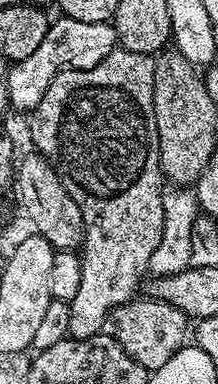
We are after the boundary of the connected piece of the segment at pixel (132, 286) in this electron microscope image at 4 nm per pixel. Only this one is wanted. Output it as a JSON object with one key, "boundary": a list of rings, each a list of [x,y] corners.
{"boundary":[[[117,48],[111,51],[108,59],[103,64],[89,69],[66,69],[63,73],[58,73],[52,79],[52,83],[48,83],[48,91],[44,91],[44,99],[40,99],[40,103],[36,103],[34,109],[29,110],[30,117],[30,141],[35,150],[41,151],[45,157],[54,164],[55,171],[60,175],[60,179],[64,183],[64,191],[68,191],[68,195],[72,195],[72,199],[76,199],[76,207],[80,207],[82,218],[84,219],[84,237],[80,246],[80,260],[82,266],[82,274],[80,275],[80,285],[76,290],[76,295],[68,304],[70,314],[68,315],[68,334],[76,339],[88,339],[94,337],[97,333],[103,332],[104,326],[107,324],[108,318],[119,305],[125,305],[126,302],[135,300],[138,289],[138,280],[142,277],[142,272],[147,272],[150,260],[152,259],[152,251],[156,251],[156,247],[160,244],[160,235],[164,231],[164,203],[162,202],[162,194],[164,192],[164,176],[161,169],[161,157],[158,154],[158,139],[156,129],[156,116],[153,114],[153,101],[130,101],[130,93],[126,93],[126,85],[110,85],[110,81],[114,83],[114,79],[132,79],[132,89],[136,89],[138,93],[148,93],[153,91],[153,73],[155,58],[148,53],[137,53],[136,51],[128,51],[124,48]]]}

